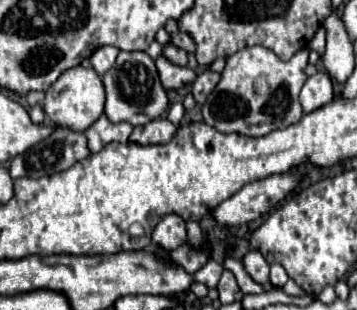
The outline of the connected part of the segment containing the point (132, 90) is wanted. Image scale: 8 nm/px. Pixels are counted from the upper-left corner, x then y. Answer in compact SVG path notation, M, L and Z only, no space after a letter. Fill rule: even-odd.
M120 51L116 65L102 75L102 83L106 87L106 117L112 123L128 121L132 125L144 125L160 117L168 107L168 97L158 79L156 65L144 51Z

